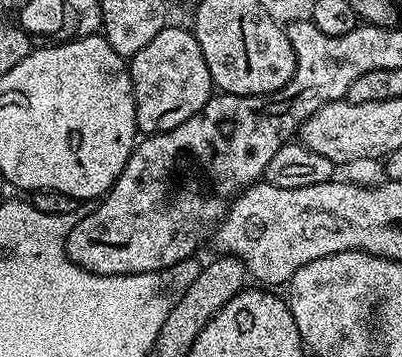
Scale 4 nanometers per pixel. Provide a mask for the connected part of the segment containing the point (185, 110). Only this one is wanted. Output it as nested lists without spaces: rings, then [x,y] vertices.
[[[166,25],[147,48],[133,55],[128,68],[133,81],[137,129],[145,136],[167,132],[183,124],[183,120],[191,120],[215,93],[207,60],[203,60],[192,29],[186,27],[184,30],[181,26]]]

